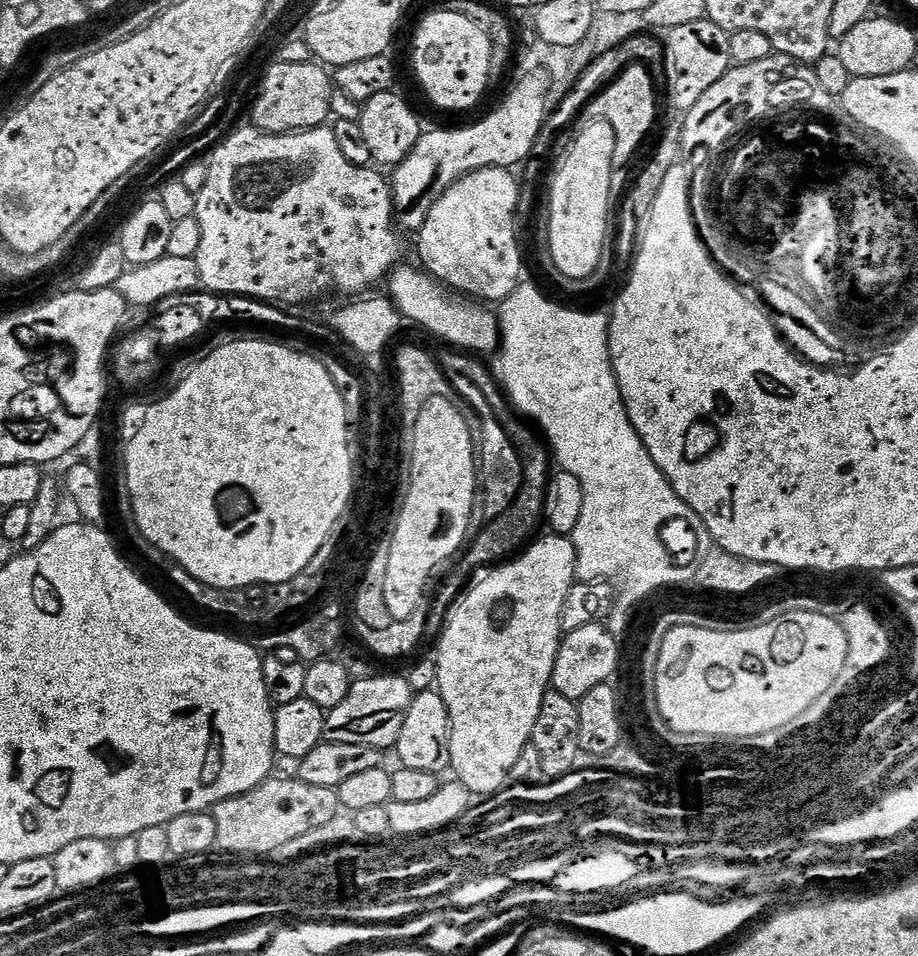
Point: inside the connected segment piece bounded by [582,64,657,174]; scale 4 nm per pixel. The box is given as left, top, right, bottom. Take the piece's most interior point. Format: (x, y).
(629, 103)

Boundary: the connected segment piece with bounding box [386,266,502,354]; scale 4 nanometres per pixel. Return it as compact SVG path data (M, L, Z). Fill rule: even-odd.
M400 266L387 277L387 295L400 310L405 321L413 320L421 324L428 332L441 336L448 344L457 344L457 349L467 350L472 354L492 352L501 347L500 325L497 317L487 312L487 307L449 290L435 276L428 275L423 267L404 268Z

